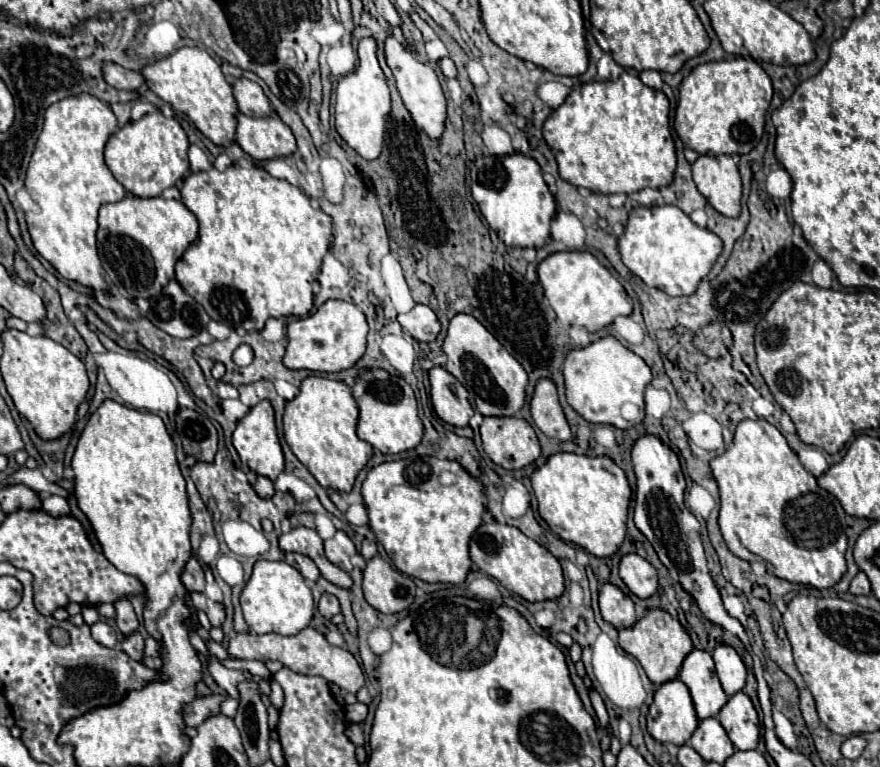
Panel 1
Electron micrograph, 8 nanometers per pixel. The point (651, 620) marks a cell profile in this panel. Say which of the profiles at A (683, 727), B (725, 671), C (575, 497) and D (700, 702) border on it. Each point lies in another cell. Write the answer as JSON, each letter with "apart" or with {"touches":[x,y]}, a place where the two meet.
{"A":{"touches":[666,681]},"B":"apart","C":"apart","D":{"touches":[682,661]}}

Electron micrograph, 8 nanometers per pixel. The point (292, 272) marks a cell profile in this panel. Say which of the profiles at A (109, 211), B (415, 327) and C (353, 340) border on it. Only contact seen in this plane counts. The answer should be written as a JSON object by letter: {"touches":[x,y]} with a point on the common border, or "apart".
{"A":{"touches":[194,238]},"B":"apart","C":{"touches":[300,316]}}

